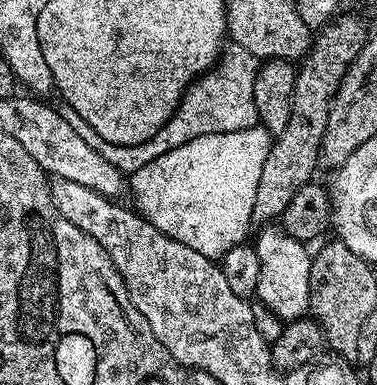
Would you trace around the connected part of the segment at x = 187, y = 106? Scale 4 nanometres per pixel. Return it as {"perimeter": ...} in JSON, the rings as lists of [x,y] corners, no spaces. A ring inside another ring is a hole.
{"perimeter":[[[230,44],[220,56],[216,67],[211,68],[188,87],[173,117],[149,141],[139,142],[137,145],[115,145],[111,141],[106,141],[97,133],[97,129],[89,125],[71,105],[63,100],[60,100],[55,108],[58,115],[76,130],[80,138],[85,140],[85,145],[92,146],[97,153],[101,154],[101,157],[105,158],[105,161],[116,166],[124,175],[130,175],[149,164],[150,161],[155,161],[162,154],[185,145],[196,137],[205,136],[208,133],[237,132],[238,129],[253,127],[258,118],[253,101],[253,85],[256,84],[256,73],[260,66],[255,55],[241,46]]]}

